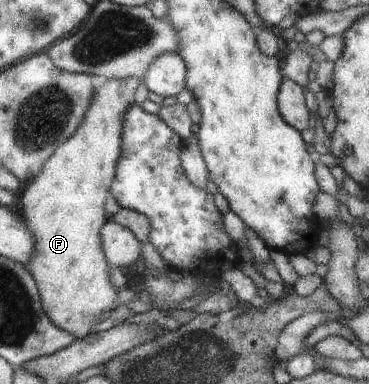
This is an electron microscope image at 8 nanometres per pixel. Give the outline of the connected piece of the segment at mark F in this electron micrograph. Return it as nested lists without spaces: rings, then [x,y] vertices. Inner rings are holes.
[[[139,76],[109,78],[93,90],[90,103],[78,128],[45,160],[40,172],[29,181],[21,199],[21,219],[34,238],[34,252],[26,267],[34,279],[40,306],[56,328],[61,328],[74,339],[91,334],[93,327],[109,314],[118,289],[110,282],[110,265],[105,261],[100,240],[100,229],[107,221],[105,200],[119,157],[122,115],[132,103],[135,88],[142,83]]]

